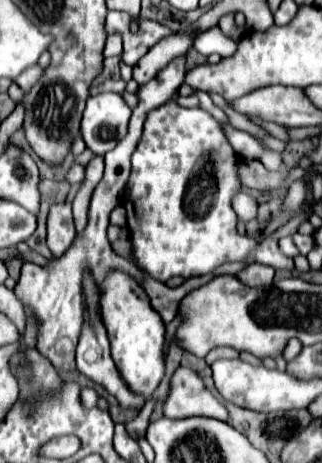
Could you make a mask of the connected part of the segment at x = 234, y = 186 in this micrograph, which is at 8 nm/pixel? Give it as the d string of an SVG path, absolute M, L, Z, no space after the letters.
M170 99L168 103L164 103L162 107L150 111L150 115L146 117L146 123L144 123L144 133L142 133L142 139L132 155L132 173L130 173L130 179L128 179L128 185L126 185L126 195L124 195L124 209L128 213L128 231L130 231L130 239L132 239L132 253L134 257L138 259L138 265L150 273L154 279L166 283L170 277L184 277L184 279L190 279L190 277L200 277L200 275L206 275L206 273L212 273L216 267L224 265L224 263L230 263L230 261L244 261L248 255L254 255L258 263L262 265L270 265L274 269L294 269L294 261L292 257L286 257L280 247L278 247L278 241L262 241L262 243L256 243L256 241L250 241L248 237L240 237L238 231L236 231L236 213L230 205L232 197L240 191L240 181L238 181L238 175L236 175L236 167L238 167L238 155L234 153L234 149L230 147L230 143L226 141L226 135L222 133L218 121L202 111L202 109L184 109L180 107L174 99Z

